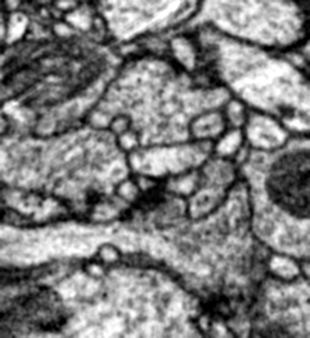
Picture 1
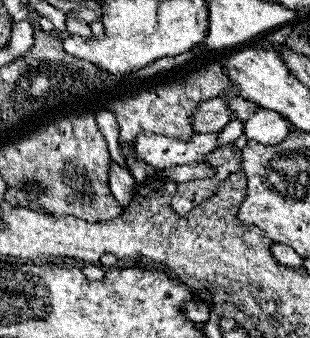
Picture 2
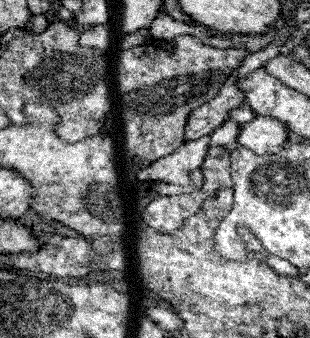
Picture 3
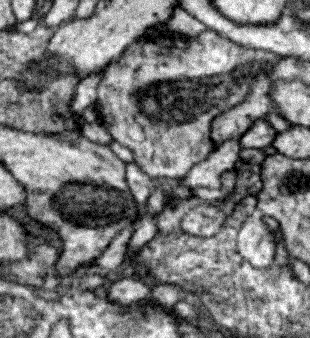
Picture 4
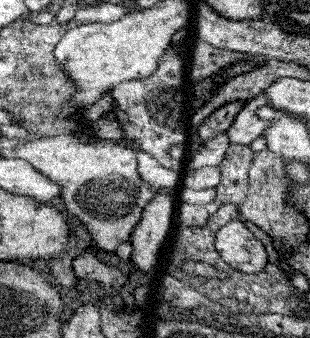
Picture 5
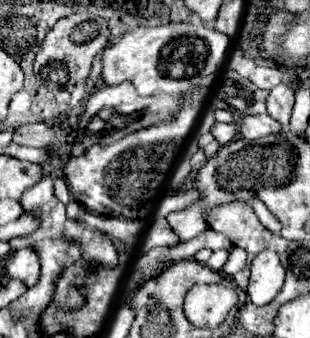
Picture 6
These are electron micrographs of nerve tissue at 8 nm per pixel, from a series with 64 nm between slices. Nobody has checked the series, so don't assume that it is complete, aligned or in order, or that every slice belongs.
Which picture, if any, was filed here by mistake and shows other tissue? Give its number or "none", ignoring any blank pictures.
6

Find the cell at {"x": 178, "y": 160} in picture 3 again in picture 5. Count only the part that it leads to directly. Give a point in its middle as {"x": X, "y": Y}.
{"x": 212, "y": 154}

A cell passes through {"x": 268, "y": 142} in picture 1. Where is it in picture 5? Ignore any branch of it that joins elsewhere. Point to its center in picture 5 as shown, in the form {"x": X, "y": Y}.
{"x": 285, "y": 136}

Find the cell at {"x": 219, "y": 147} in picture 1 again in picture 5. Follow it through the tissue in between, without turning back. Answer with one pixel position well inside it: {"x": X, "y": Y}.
{"x": 245, "y": 129}

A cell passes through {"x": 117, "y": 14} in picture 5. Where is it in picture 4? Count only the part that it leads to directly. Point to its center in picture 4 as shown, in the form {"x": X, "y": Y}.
{"x": 86, "y": 7}

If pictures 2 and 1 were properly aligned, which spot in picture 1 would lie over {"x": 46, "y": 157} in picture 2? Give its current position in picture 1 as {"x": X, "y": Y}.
{"x": 54, "y": 183}

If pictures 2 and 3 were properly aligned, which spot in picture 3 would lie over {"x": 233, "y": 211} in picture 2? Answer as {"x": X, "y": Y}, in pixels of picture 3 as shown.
{"x": 215, "y": 224}

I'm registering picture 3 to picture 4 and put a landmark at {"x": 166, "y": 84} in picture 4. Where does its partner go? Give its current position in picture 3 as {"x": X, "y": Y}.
{"x": 146, "y": 84}

